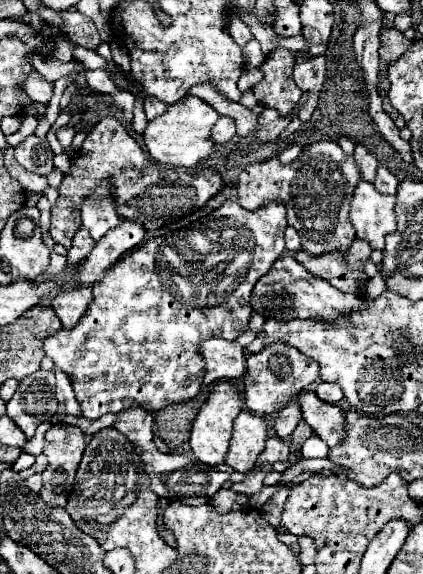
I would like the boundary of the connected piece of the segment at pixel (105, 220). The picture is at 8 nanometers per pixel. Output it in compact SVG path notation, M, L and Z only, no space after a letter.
M100 183L100 187L96 187L96 191L82 203L82 225L90 231L94 241L98 241L118 223L120 217L112 209L110 183Z

